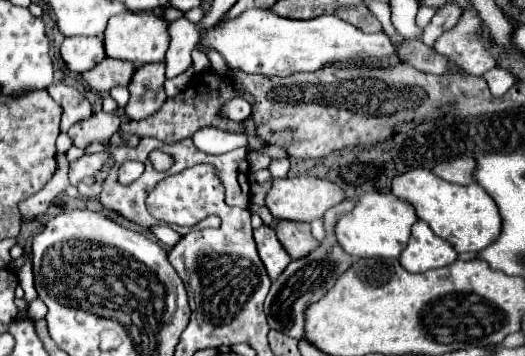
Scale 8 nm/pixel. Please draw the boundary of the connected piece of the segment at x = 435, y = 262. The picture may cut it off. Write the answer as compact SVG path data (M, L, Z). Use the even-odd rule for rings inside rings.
M416 221L412 225L412 235L408 247L400 255L400 265L412 273L440 269L458 259L456 249L448 245L448 241L434 235L426 221Z

